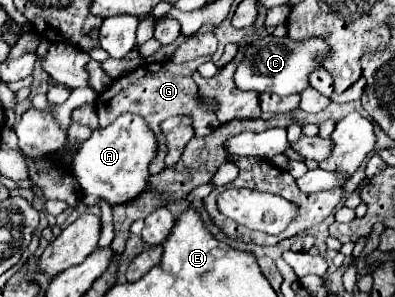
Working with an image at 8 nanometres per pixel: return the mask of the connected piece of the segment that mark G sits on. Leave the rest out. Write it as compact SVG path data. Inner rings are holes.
M200 57L188 63L170 63L170 61L156 61L156 63L144 63L140 65L136 71L116 79L108 89L104 89L98 99L96 99L96 111L100 117L100 127L108 127L120 113L132 112L136 113L150 123L150 128L158 139L158 153L149 165L151 175L155 175L164 171L165 155L167 148L165 137L161 133L160 125L164 119L172 117L172 115L190 115L192 117L197 137L206 137L210 135L216 127L218 127L218 119L212 111L208 111L200 99L198 99L198 87L192 79L192 73L196 71L198 65L212 61L212 57ZM144 111L144 113L142 113ZM199 126L199 129L198 129Z

